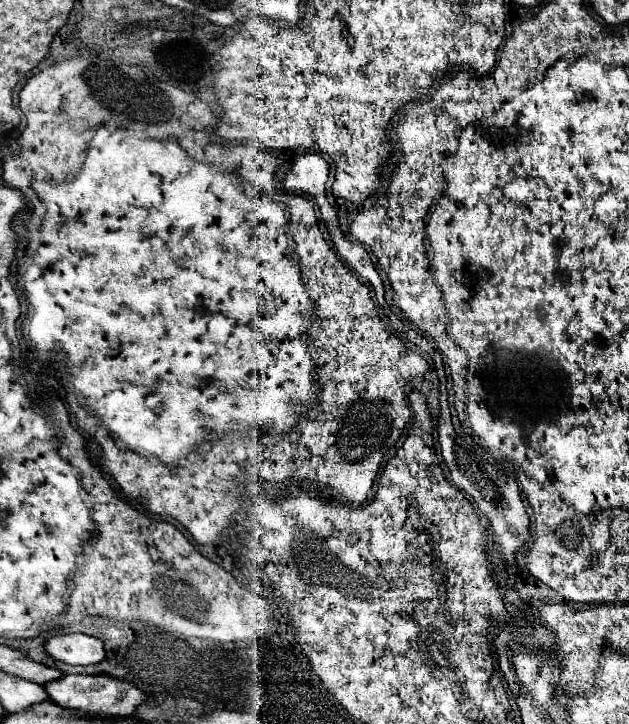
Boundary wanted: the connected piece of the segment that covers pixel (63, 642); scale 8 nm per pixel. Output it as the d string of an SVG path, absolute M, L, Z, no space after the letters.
M80 632L56 634L46 640L44 648L54 660L74 664L74 666L98 664L104 660L104 644L98 638Z

